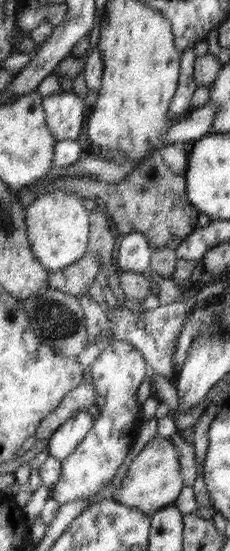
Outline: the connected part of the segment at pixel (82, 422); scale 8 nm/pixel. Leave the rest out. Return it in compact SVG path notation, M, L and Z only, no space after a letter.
M87 409L79 411L66 423L58 427L48 441L49 455L58 458L60 463L74 452L75 447L90 433L94 425L94 416Z

